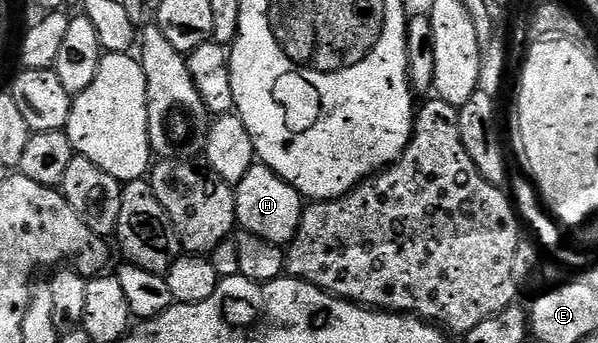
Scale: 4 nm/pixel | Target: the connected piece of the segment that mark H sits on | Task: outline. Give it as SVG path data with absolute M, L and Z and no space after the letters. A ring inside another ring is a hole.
M254 163L253 168L247 170L247 174L235 185L235 195L237 224L244 231L255 234L272 244L285 246L299 230L303 197L282 176L275 175L266 164Z

